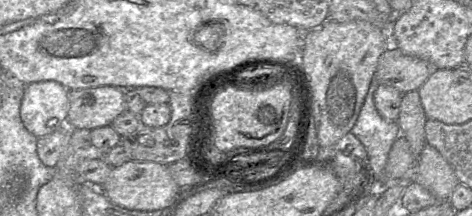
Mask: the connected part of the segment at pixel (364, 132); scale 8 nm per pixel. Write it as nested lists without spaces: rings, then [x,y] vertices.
[[[372,78],[351,132],[366,150],[366,166],[375,177],[383,177],[388,152],[401,134],[396,121],[384,119],[376,110],[373,95],[377,86],[377,81]]]

